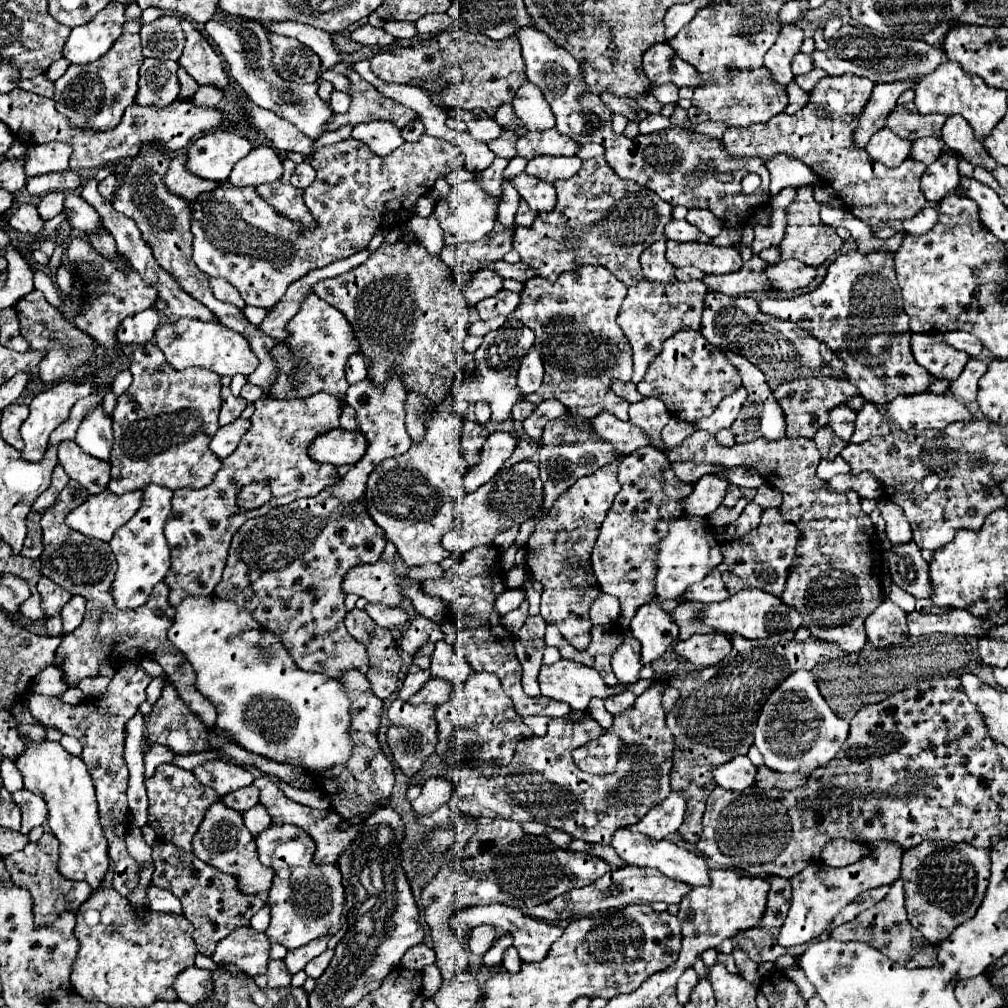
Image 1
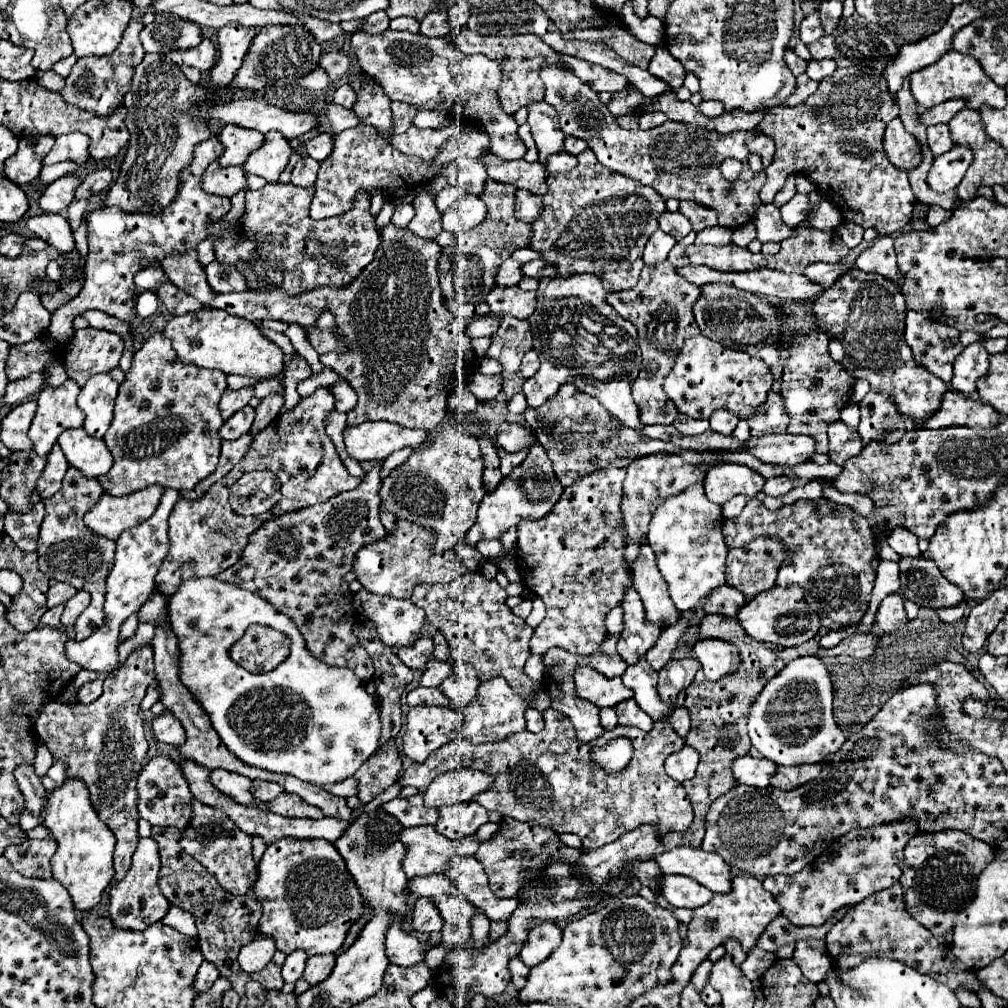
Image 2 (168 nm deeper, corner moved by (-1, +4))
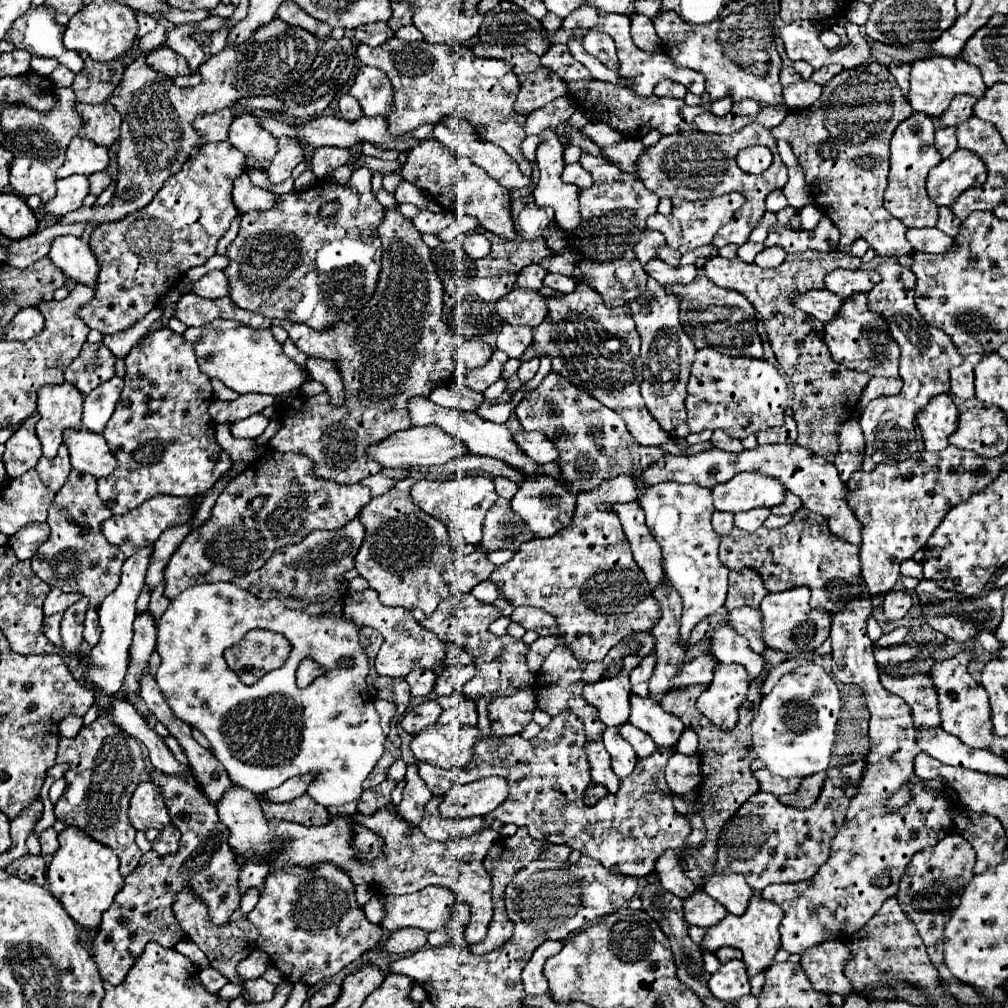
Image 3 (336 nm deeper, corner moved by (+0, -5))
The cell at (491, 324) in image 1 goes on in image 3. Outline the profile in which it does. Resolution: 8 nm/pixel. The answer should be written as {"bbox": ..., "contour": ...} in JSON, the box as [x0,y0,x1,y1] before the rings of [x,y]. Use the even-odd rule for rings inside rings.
{"bbox":[455,337,493,371],"contour":[[[473,337],[473,339],[467,339],[467,341],[455,351],[455,361],[461,363],[467,371],[471,371],[471,369],[483,367],[483,365],[489,361],[491,355],[493,355],[491,345],[487,345],[485,341]]]}

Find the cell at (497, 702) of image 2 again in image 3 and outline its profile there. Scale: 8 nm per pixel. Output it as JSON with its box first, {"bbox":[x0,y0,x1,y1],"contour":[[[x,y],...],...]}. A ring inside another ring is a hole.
{"bbox":[487,693,535,739],"contour":[[[515,693],[509,697],[495,695],[487,705],[493,737],[501,739],[507,735],[519,735],[523,727],[531,721],[533,709],[535,709],[533,693]]]}

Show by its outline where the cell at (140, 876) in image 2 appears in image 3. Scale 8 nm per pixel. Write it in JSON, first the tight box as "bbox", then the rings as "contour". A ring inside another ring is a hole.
{"bbox":[93,771,241,985],"contour":[[[153,771],[151,781],[155,781],[163,789],[171,819],[181,831],[181,841],[175,855],[159,857],[152,849],[143,853],[135,871],[125,877],[125,885],[115,895],[113,905],[103,913],[101,931],[93,941],[93,959],[99,967],[99,975],[111,985],[119,985],[125,979],[127,971],[143,953],[149,941],[155,941],[163,947],[175,947],[175,943],[185,937],[175,915],[171,913],[173,899],[183,887],[189,885],[195,895],[199,895],[207,903],[211,921],[217,925],[229,921],[241,899],[241,869],[239,863],[235,863],[235,853],[227,843],[227,827],[223,827],[223,823],[219,821],[217,807],[205,799],[203,791],[193,779],[179,779],[175,775]]]}

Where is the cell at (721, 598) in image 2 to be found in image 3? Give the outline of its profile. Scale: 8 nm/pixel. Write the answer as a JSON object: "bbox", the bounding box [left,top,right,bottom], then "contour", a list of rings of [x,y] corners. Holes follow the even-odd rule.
{"bbox":[725,607,767,653],"contour":[[[739,607],[735,611],[729,611],[725,625],[737,631],[737,635],[743,635],[749,641],[749,647],[755,653],[763,653],[767,647],[761,639],[761,617],[759,609],[751,607]]]}

